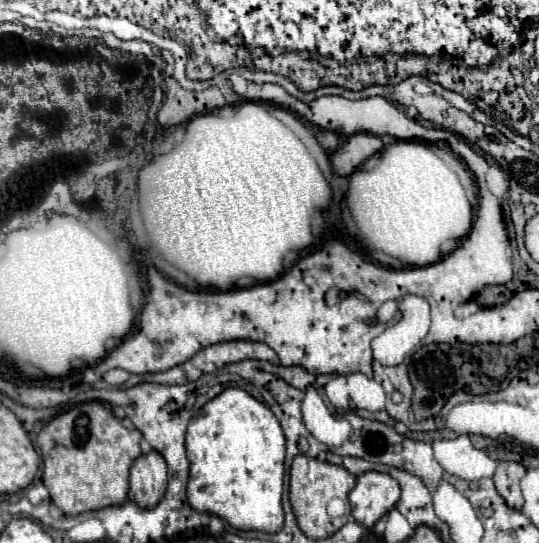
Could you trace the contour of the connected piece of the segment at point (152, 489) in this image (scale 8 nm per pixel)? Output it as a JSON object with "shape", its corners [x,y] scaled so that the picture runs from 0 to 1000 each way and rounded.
{"shape":[[[299,836],[258,840],[243,858],[243,921],[262,936],[288,936],[310,899],[310,855]]]}

